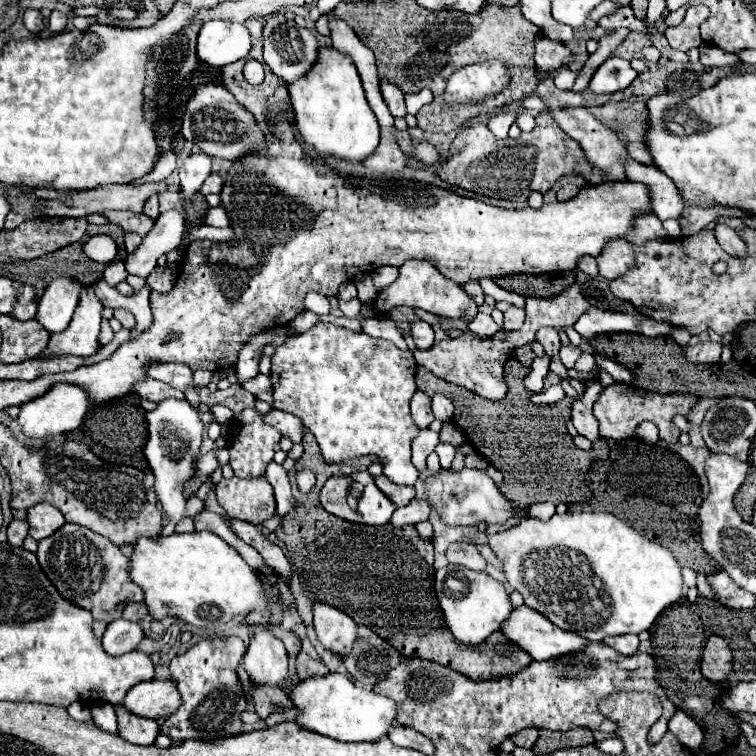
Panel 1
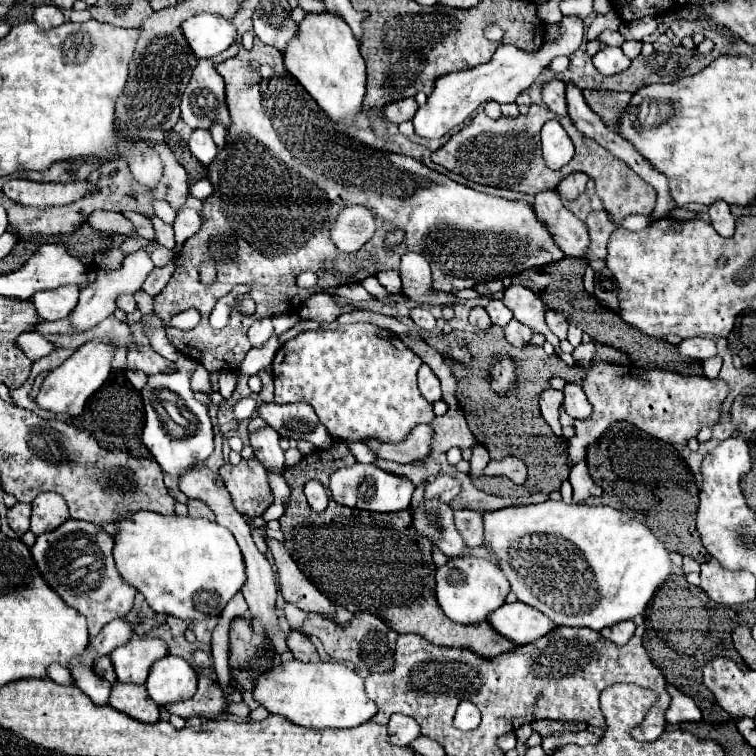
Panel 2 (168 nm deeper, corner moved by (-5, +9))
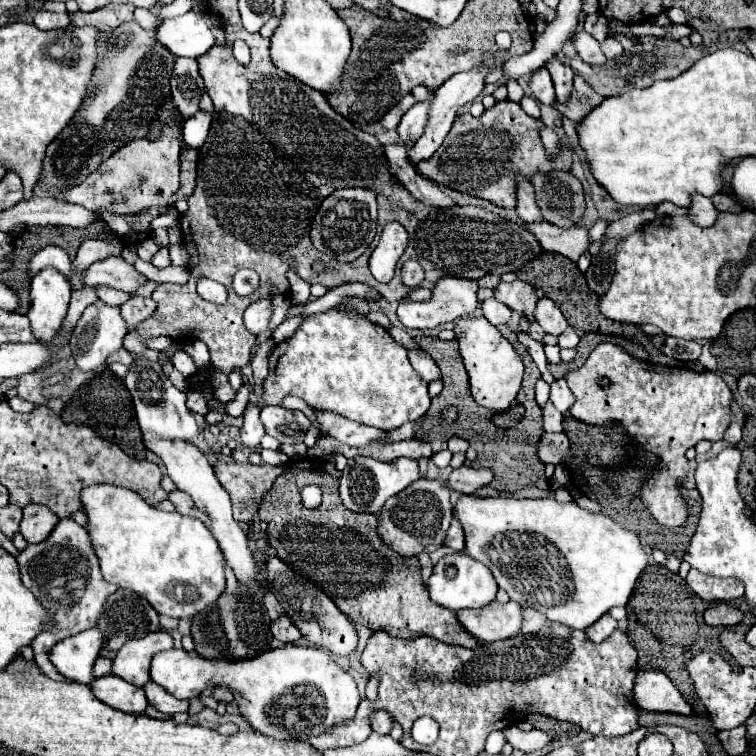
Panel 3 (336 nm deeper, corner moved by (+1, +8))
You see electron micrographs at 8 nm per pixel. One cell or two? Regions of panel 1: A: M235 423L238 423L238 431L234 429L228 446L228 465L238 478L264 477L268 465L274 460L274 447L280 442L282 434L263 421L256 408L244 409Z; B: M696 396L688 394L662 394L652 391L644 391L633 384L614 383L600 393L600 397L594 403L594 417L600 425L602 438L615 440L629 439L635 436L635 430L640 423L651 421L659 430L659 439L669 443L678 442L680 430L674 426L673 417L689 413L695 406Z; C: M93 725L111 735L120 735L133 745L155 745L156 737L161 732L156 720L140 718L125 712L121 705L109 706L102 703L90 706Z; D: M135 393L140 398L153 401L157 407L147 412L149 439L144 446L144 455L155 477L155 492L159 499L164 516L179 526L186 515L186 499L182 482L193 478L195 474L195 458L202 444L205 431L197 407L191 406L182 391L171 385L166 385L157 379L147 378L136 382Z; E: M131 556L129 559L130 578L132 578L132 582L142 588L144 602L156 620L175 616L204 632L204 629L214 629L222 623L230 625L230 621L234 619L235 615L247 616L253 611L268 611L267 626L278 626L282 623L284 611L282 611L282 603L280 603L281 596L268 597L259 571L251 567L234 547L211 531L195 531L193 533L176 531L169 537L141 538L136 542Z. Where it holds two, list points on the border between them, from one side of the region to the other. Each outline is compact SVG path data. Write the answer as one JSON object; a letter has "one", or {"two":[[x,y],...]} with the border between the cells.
{"A":"one","B":"one","C":{"two":[[115,706],[116,720],[117,734]]},"D":{"two":[[184,400],[165,398],[157,404]]},"E":"one"}

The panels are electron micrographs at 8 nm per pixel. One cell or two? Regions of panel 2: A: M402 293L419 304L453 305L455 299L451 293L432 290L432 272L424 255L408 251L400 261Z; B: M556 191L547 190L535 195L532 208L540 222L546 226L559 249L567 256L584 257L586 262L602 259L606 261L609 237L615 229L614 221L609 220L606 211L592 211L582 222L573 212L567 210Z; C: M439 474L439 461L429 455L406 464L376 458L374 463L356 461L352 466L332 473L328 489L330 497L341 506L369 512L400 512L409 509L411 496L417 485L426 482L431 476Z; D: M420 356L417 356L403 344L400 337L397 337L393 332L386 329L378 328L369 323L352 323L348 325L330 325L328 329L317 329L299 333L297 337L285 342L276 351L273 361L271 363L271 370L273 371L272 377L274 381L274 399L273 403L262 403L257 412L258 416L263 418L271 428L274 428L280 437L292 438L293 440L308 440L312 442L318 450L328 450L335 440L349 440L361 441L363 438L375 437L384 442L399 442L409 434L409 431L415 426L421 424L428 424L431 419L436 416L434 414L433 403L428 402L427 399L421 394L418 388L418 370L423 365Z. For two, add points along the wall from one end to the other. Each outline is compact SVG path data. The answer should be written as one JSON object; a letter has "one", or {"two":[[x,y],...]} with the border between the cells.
{"A":"one","B":{"two":[[584,222],[588,235],[587,249],[584,257]]},"C":{"two":[[373,463],[390,473],[404,475],[415,486]]},"D":{"two":[[273,402],[290,403],[304,401],[335,439]]}}

